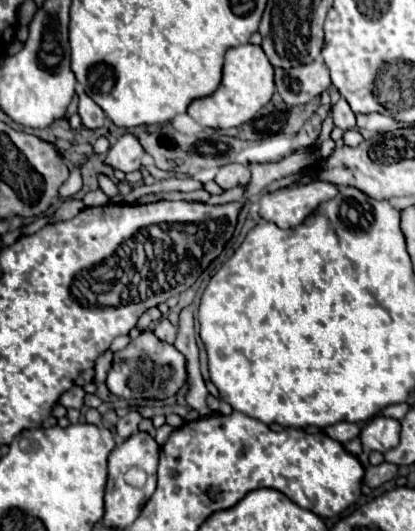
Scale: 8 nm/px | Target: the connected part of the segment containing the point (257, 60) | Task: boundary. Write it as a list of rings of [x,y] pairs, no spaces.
[[[238,45],[226,51],[224,57],[224,77],[216,93],[196,99],[188,107],[188,115],[200,123],[202,127],[212,127],[212,129],[230,129],[238,127],[246,121],[250,121],[264,105],[270,103],[272,95],[276,91],[274,85],[274,67],[266,59],[266,53],[262,51],[260,45]]]

